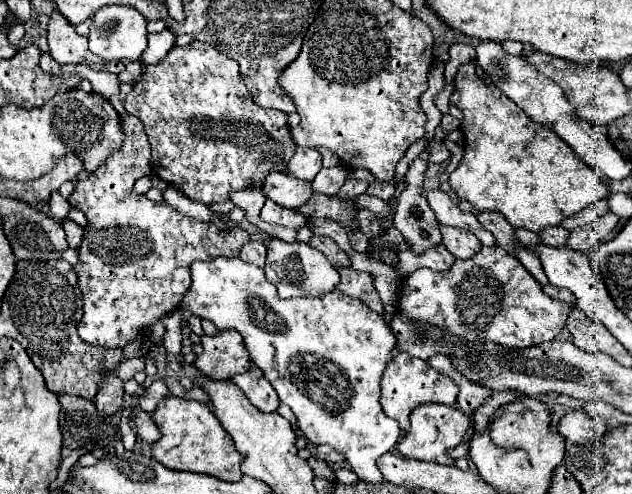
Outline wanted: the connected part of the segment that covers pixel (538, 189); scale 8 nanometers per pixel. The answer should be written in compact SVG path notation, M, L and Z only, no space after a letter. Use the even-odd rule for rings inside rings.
M477 62L459 68L455 92L449 102L463 112L461 130L465 134L465 154L451 172L449 184L457 196L471 202L477 212L495 210L503 214L513 228L527 228L539 234L539 230L559 226L563 218L607 196L607 188L595 170L577 158L553 130L531 122L531 118L479 70Z

